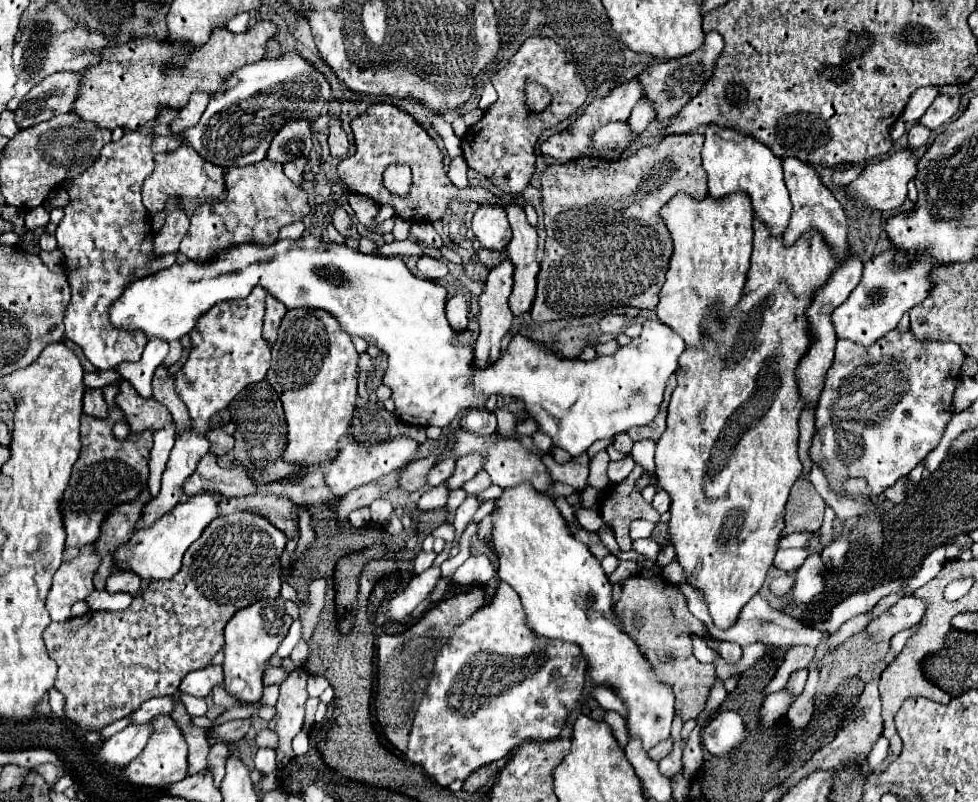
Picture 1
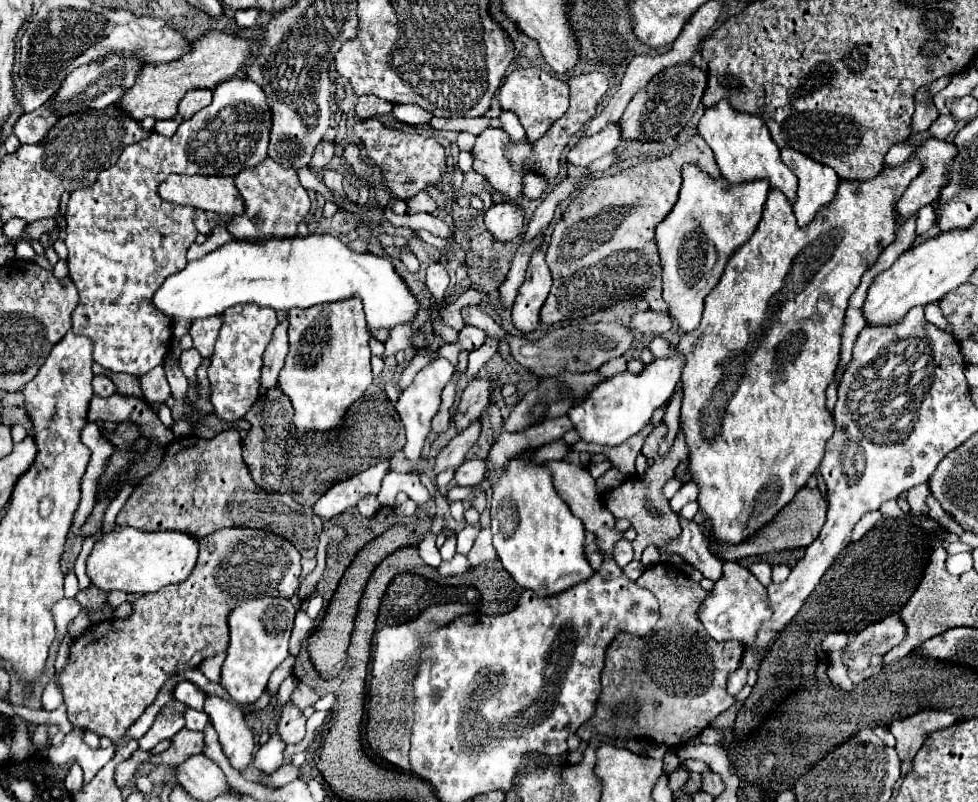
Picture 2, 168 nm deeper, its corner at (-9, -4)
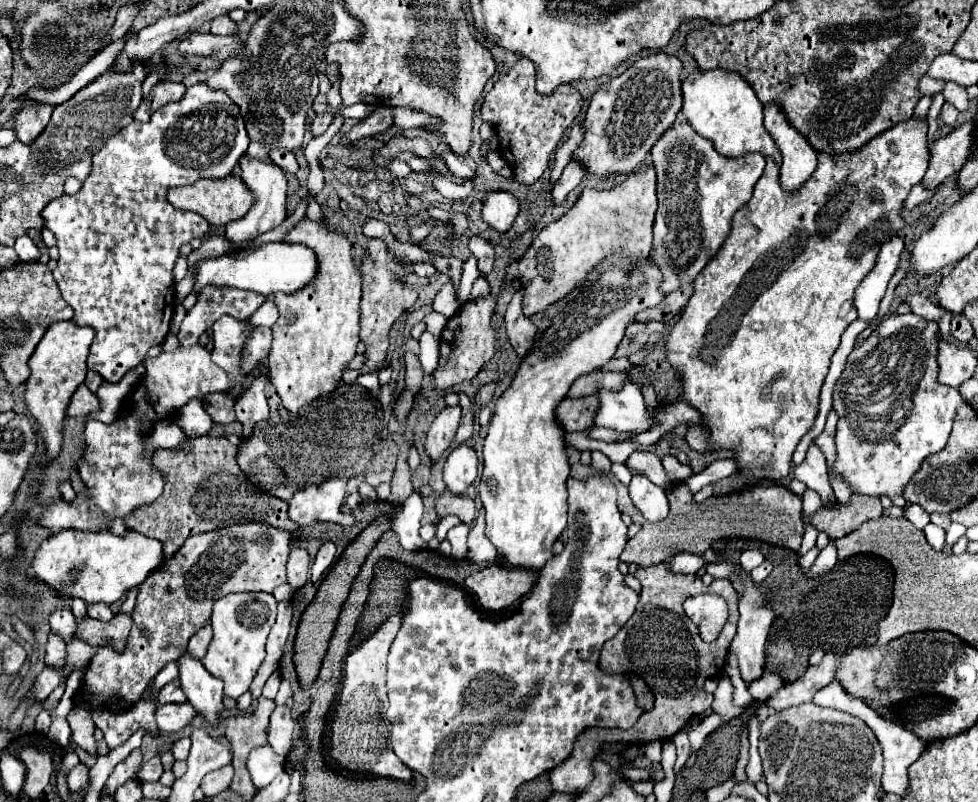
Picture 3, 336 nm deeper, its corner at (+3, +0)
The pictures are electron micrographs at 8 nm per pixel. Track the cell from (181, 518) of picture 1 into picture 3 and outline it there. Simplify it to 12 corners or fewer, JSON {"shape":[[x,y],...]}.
{"shape":[[63,530],[27,578],[61,598],[113,604],[163,564],[131,530]]}

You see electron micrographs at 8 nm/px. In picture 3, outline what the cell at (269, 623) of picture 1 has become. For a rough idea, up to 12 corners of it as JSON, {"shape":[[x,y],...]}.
{"shape":[[267,592],[213,604],[201,662],[225,696],[249,690],[277,616]]}

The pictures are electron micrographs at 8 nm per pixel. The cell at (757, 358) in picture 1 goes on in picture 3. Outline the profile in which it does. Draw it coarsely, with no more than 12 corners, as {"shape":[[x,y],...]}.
{"shape":[[927,118],[767,160],[667,334],[753,480],[791,472]]}

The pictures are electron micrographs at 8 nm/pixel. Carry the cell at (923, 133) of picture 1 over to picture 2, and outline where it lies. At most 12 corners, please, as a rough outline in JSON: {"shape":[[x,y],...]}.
{"shape":[[951,116],[939,118],[927,128],[937,140],[953,132],[955,120]]}

